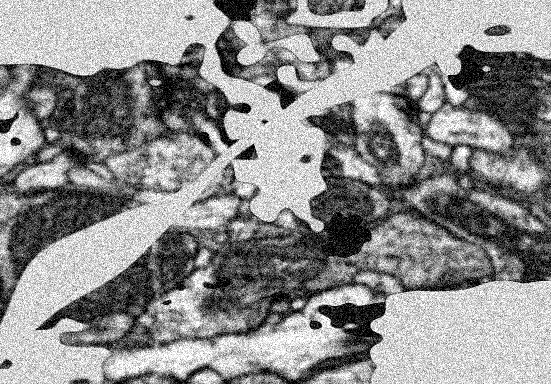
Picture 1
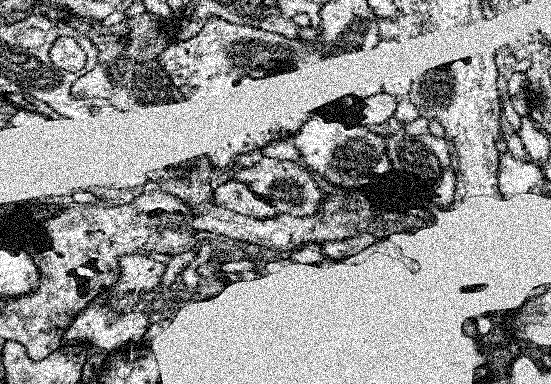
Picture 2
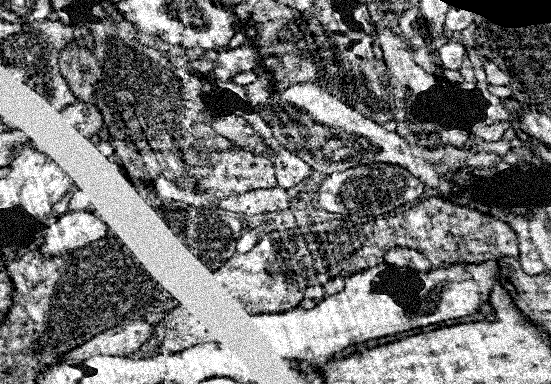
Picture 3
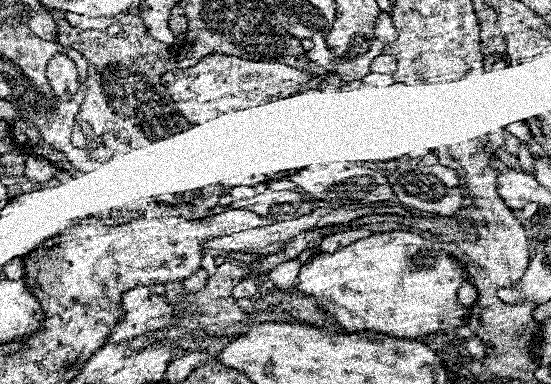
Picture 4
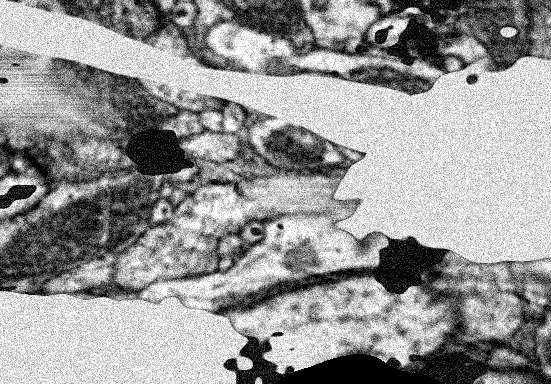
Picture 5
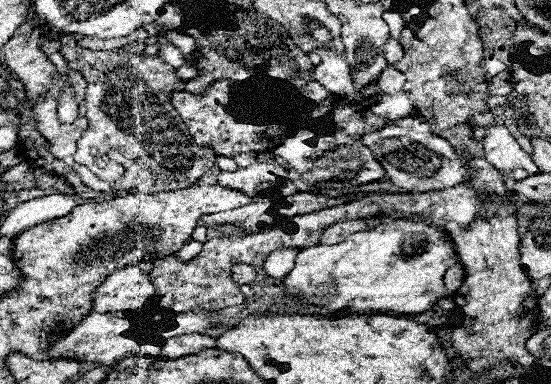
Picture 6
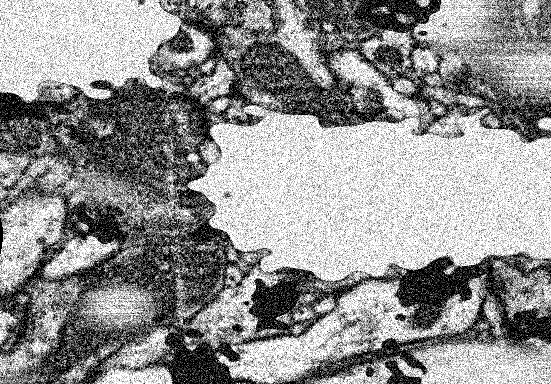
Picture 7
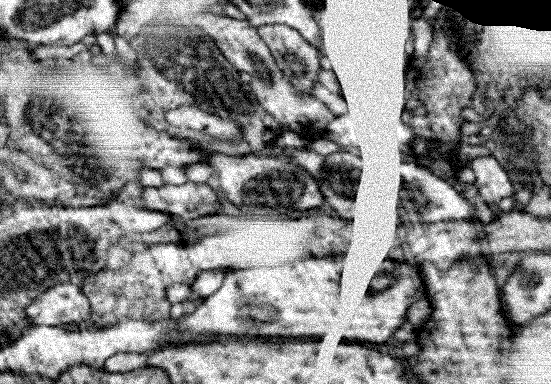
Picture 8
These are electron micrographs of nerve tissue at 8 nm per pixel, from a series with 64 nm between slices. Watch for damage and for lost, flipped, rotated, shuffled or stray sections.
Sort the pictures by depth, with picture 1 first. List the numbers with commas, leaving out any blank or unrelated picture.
1, 3, 7, 5, 8, 6, 4, 2

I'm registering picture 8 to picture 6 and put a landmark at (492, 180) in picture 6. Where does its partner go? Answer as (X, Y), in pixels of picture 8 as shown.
(479, 218)

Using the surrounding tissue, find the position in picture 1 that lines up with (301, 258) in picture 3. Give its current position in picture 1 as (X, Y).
(261, 274)

